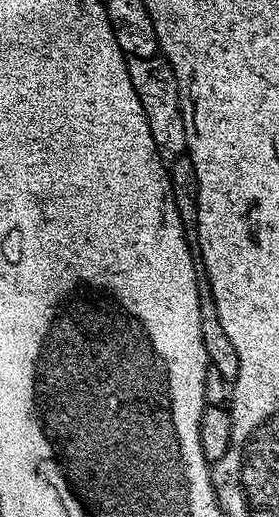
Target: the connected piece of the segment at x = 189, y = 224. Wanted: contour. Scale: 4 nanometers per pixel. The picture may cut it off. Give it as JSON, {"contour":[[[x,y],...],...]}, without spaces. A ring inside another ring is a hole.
{"contour":[[[183,153],[173,160],[174,164],[169,164],[168,174],[170,176],[170,187],[174,191],[176,209],[180,213],[180,221],[184,225],[184,233],[188,241],[188,249],[192,251],[192,270],[196,272],[196,293],[200,297],[200,337],[204,341],[206,356],[210,362],[210,367],[220,377],[228,381],[233,381],[238,372],[238,362],[236,361],[236,349],[232,341],[228,341],[228,333],[224,333],[224,325],[220,325],[220,317],[216,313],[216,305],[212,297],[212,289],[208,281],[208,273],[204,269],[204,257],[197,251],[198,249],[198,186],[196,185],[196,169],[192,169],[192,161],[189,155]]]}

